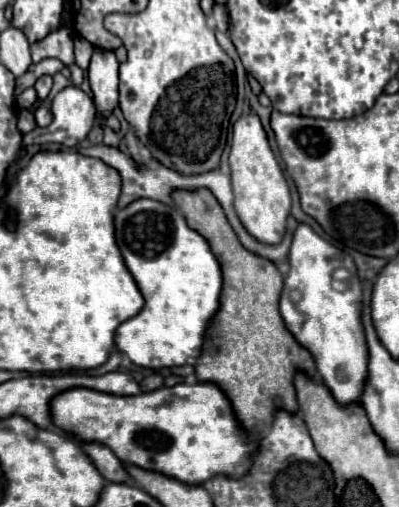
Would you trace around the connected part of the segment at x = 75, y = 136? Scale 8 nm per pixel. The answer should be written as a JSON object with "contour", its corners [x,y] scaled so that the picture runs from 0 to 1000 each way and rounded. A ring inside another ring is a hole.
{"contour":[[[185,170],[150,178],[130,197],[125,217],[135,225],[130,245],[115,252],[85,252],[80,260],[60,264],[55,288],[105,288],[135,280],[165,292],[185,292],[216,276],[221,260],[241,245],[241,209],[231,193]]]}

